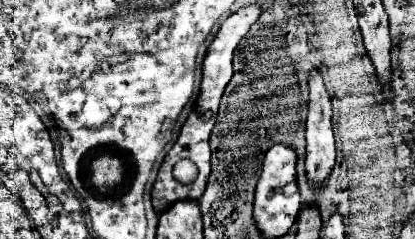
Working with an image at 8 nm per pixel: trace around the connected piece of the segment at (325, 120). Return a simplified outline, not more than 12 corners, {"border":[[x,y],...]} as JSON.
{"border":[[317,69],[309,73],[307,159],[319,187],[335,165],[331,99]]}

